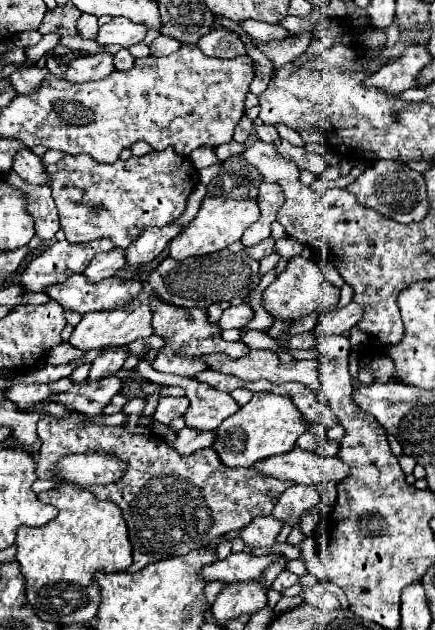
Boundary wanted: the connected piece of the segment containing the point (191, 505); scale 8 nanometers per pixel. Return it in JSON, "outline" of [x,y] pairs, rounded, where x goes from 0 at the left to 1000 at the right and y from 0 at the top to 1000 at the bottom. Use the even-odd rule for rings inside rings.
{"outline":[[[168,654],[149,667],[131,667],[122,660],[99,660],[85,673],[85,689],[94,695],[94,714],[90,714],[90,733],[85,733],[85,752],[94,762],[122,762],[131,768],[154,768],[126,752],[126,733],[136,733],[145,724],[172,721],[172,717],[200,717],[214,711],[241,711],[264,714],[269,727],[292,733],[292,749],[269,768],[251,771],[200,771],[228,794],[251,794],[274,803],[283,813],[283,822],[292,835],[301,838],[301,863],[306,863],[306,895],[292,908],[315,908],[333,902],[338,895],[416,883],[453,870],[485,867],[499,854],[508,854],[517,844],[554,841],[563,832],[572,832],[591,819],[618,819],[628,810],[632,794],[660,778],[660,771],[674,771],[669,765],[646,765],[623,756],[609,756],[591,749],[586,743],[517,743],[490,711],[457,714],[439,724],[411,724],[366,689],[333,683],[329,689],[297,689],[283,676],[223,676],[205,673],[195,676],[186,670],[195,657]]]}

